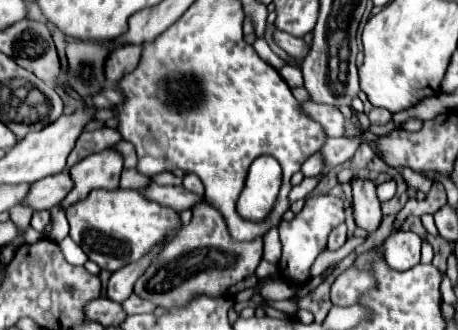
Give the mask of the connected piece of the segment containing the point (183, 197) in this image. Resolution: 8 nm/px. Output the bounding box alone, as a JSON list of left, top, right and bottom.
[141,180,201,210]

